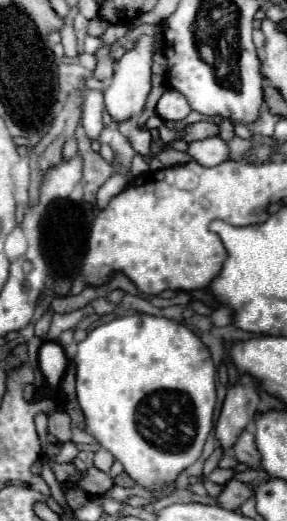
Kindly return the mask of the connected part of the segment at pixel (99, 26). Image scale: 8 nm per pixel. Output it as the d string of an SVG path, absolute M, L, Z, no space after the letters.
M97 16L97 18L93 18L93 20L89 22L87 32L89 32L91 36L101 36L101 34L107 30L107 26L109 26L109 22L107 22L107 20L103 20L101 16Z

